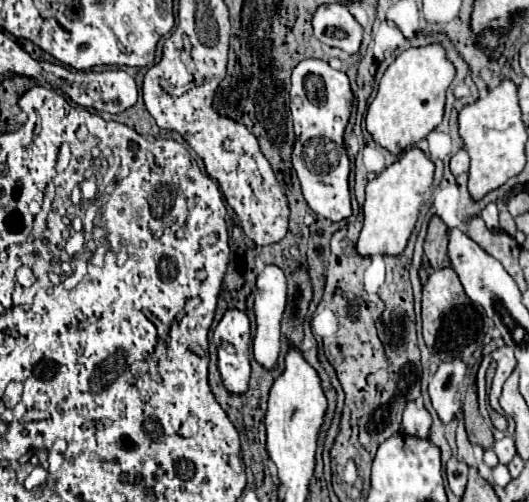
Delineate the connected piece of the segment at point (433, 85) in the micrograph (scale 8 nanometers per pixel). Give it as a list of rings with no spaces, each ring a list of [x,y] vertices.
[[[427,45],[403,51],[385,71],[379,81],[377,97],[367,109],[367,131],[373,141],[387,149],[391,155],[401,155],[407,147],[413,147],[425,139],[443,119],[445,91],[455,77],[453,65],[445,59],[439,45]]]

